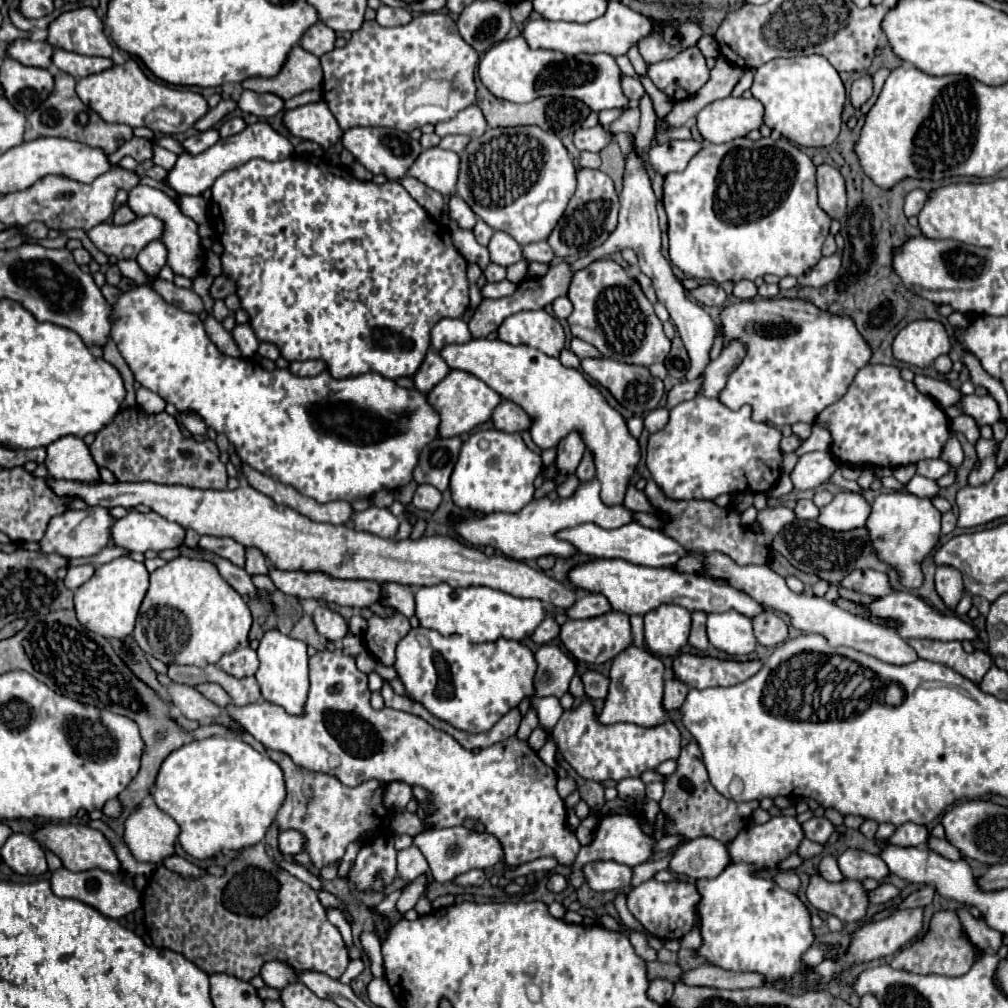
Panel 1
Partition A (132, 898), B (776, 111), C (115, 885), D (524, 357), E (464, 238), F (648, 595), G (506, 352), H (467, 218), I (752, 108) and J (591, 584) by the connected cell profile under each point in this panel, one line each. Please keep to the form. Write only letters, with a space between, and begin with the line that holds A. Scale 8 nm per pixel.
A C
B
D G
E
F J
H
I

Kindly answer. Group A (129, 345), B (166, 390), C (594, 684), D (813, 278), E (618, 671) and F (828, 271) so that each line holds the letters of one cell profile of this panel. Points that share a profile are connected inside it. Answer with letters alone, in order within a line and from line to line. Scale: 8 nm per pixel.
A B
C
D F
E

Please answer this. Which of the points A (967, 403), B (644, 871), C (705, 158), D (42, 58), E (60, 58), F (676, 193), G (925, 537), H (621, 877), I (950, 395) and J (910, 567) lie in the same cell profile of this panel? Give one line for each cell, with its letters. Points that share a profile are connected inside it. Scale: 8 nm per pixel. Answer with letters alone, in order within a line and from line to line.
A
B
C F
D
E
G J
H
I

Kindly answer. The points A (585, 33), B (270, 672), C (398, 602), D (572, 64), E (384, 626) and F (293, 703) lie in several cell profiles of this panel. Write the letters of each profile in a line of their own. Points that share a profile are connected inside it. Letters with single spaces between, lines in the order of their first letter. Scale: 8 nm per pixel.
A
B F
C
D
E

